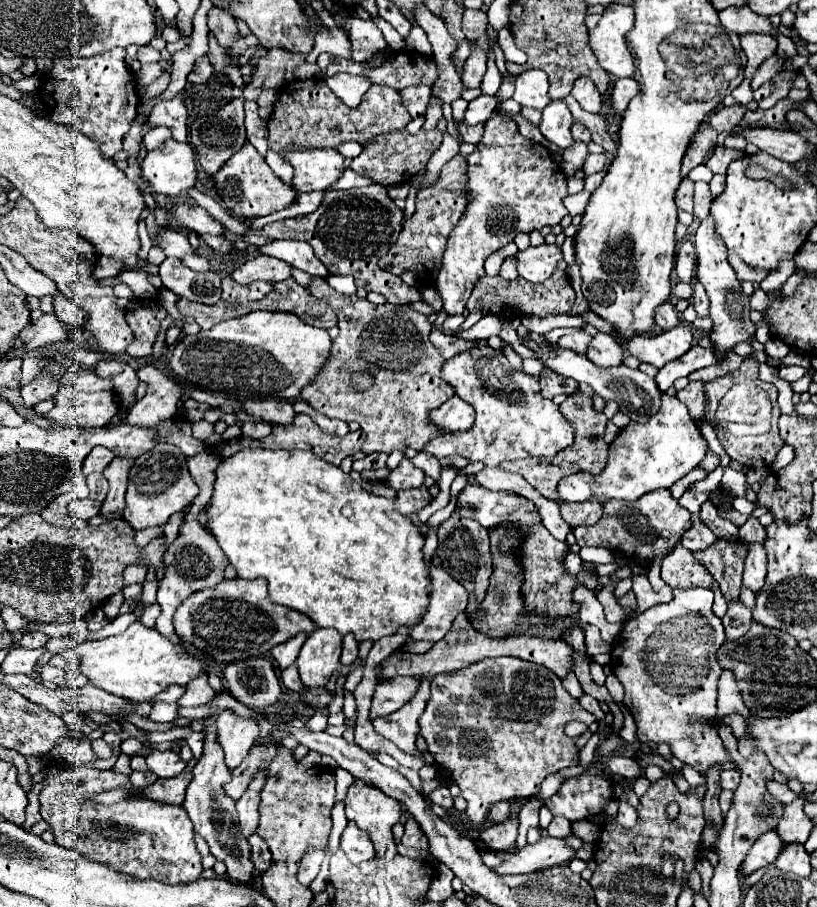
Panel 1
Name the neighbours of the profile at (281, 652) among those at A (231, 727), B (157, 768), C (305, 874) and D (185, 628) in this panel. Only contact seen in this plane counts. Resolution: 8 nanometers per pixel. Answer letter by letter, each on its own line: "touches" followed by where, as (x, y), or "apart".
A: apart
B: apart
C: apart
D: touches (286, 641)

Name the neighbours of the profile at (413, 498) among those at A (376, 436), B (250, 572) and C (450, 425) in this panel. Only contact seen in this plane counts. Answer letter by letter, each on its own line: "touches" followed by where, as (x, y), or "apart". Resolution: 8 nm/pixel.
A: apart
B: touches (398, 510)
C: apart

